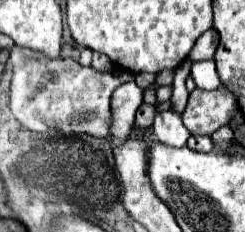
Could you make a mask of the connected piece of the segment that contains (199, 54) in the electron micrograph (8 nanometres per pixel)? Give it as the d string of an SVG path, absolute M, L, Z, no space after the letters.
M209 29L195 41L195 47L187 55L187 59L193 61L193 63L203 61L203 59L213 59L213 55L217 51L217 45L219 45L219 35L217 35L217 31Z

